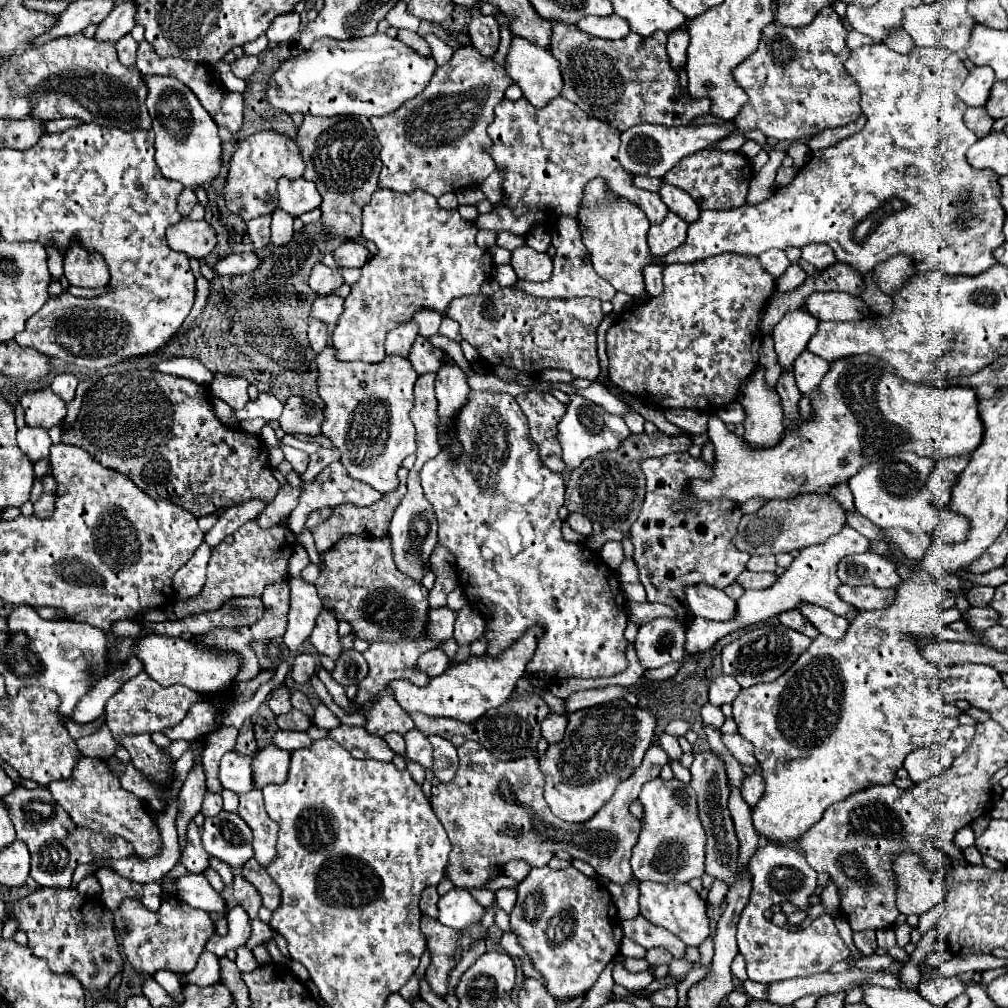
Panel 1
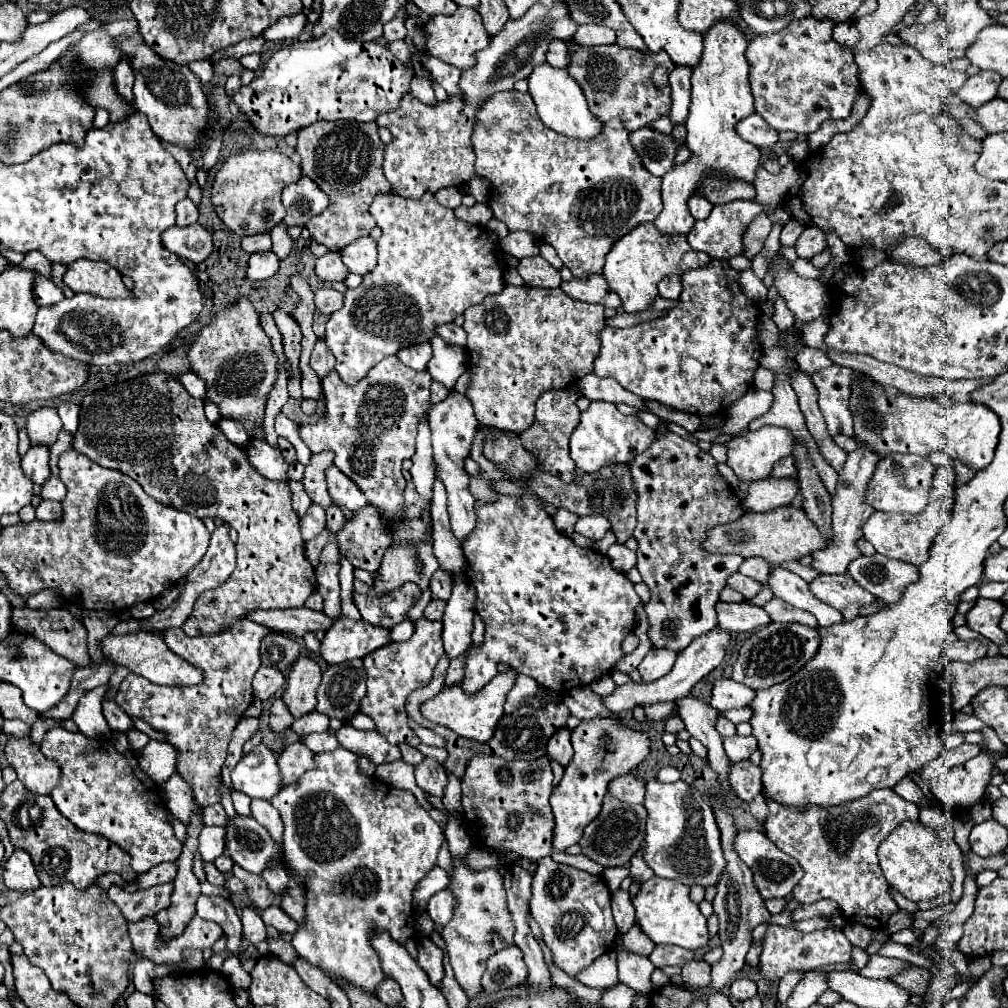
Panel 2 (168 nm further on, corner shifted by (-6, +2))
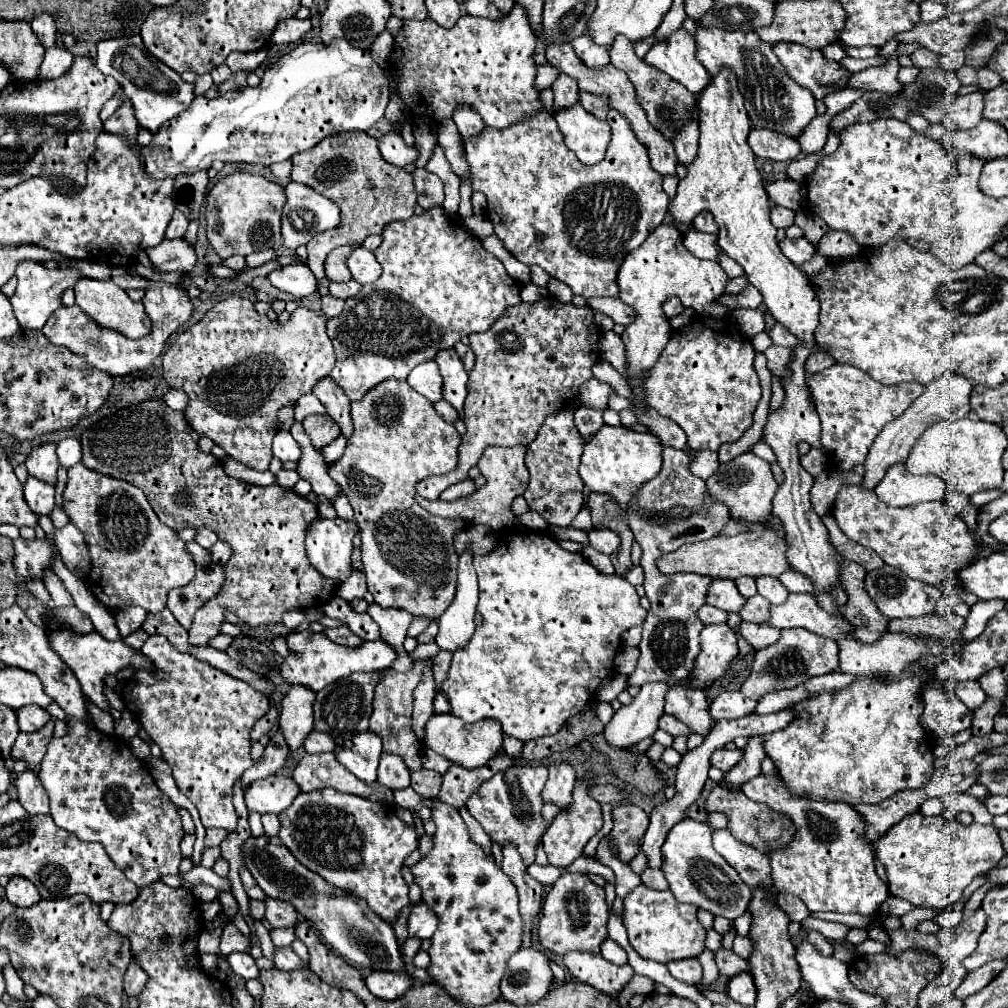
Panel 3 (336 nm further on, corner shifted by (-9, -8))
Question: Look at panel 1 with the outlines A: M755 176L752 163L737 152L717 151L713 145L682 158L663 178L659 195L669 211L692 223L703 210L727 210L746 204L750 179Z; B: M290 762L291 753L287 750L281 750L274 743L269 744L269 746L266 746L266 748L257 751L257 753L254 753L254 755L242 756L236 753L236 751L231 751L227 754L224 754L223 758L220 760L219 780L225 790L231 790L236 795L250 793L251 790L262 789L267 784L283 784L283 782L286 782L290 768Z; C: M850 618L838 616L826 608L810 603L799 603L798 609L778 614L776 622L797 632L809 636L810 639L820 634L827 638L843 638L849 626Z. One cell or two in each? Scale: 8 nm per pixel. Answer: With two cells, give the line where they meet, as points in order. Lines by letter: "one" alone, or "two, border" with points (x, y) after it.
A: two, border (663, 182), (666, 181), (683, 189), (701, 210)
B: two, border (256, 753), (252, 760), (252, 775), (256, 788)
C: two, border (798, 609), (809, 621), (820, 633)

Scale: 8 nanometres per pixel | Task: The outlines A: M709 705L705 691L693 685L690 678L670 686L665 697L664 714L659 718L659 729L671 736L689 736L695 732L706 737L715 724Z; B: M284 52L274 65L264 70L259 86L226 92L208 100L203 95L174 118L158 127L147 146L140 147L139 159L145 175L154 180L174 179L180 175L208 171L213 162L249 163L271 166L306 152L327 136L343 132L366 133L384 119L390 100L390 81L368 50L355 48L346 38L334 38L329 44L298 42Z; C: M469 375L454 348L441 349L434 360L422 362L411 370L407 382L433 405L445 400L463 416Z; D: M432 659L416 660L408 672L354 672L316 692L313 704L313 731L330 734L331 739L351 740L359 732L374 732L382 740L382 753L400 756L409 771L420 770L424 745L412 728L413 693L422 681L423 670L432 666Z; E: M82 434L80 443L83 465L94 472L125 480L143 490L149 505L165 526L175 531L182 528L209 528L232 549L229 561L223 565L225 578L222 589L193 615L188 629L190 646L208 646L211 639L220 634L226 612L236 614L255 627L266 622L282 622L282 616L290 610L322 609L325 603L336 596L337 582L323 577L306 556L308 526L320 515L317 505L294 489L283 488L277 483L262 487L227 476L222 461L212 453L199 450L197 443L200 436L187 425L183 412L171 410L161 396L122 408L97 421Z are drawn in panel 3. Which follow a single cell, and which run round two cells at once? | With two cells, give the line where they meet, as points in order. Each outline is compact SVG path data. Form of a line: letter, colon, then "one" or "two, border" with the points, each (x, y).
A: two, border (664, 713), (674, 715), (691, 732)
B: one
C: two, border (434, 360), (442, 378), (442, 395), (444, 398)
D: two, border (383, 672), (381, 679), (374, 688), (371, 703), (372, 709), (368, 717), (368, 730)
E: one

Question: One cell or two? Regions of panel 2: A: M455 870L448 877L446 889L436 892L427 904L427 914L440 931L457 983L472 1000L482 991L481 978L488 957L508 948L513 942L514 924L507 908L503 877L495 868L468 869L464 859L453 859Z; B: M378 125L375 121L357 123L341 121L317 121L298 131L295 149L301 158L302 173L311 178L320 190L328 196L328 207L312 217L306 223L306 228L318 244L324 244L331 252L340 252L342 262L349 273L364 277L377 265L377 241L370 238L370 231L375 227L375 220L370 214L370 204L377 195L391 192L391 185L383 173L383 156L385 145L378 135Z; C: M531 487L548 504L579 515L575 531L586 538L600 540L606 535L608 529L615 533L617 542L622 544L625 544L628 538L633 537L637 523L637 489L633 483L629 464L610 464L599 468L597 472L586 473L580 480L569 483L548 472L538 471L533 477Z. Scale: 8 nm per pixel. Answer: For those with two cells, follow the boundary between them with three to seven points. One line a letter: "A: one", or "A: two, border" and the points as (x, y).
A: two, border (447, 886), (455, 897), (456, 904), (452, 909), (451, 918), (440, 930)
B: two, border (368, 236), (358, 237), (338, 251)
C: two, border (580, 516), (582, 514), (602, 514), (607, 519), (611, 528)

